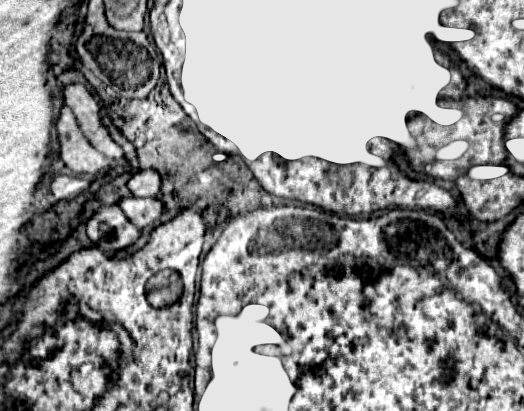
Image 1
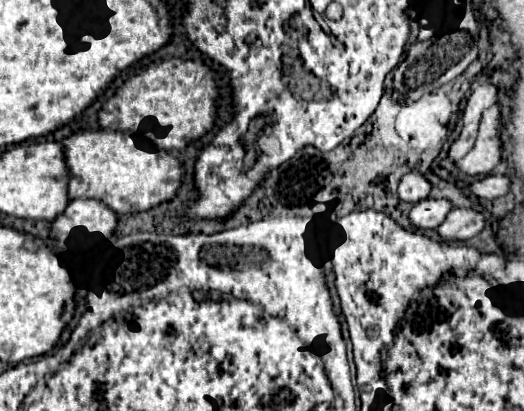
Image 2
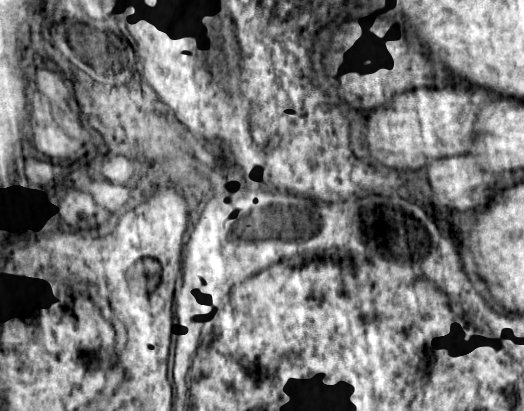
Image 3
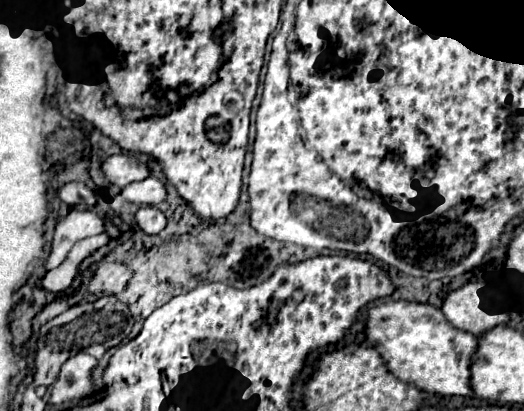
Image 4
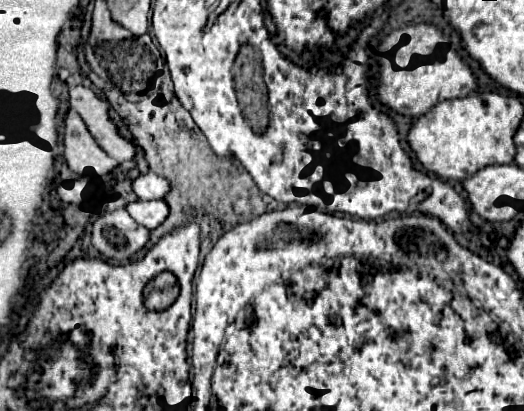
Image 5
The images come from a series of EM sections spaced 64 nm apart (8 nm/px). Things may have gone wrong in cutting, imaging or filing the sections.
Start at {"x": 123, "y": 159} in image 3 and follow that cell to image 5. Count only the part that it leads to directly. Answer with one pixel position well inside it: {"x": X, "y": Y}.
{"x": 150, "y": 187}

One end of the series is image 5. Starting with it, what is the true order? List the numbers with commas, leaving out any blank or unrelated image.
5, 1, 3, 4, 2

